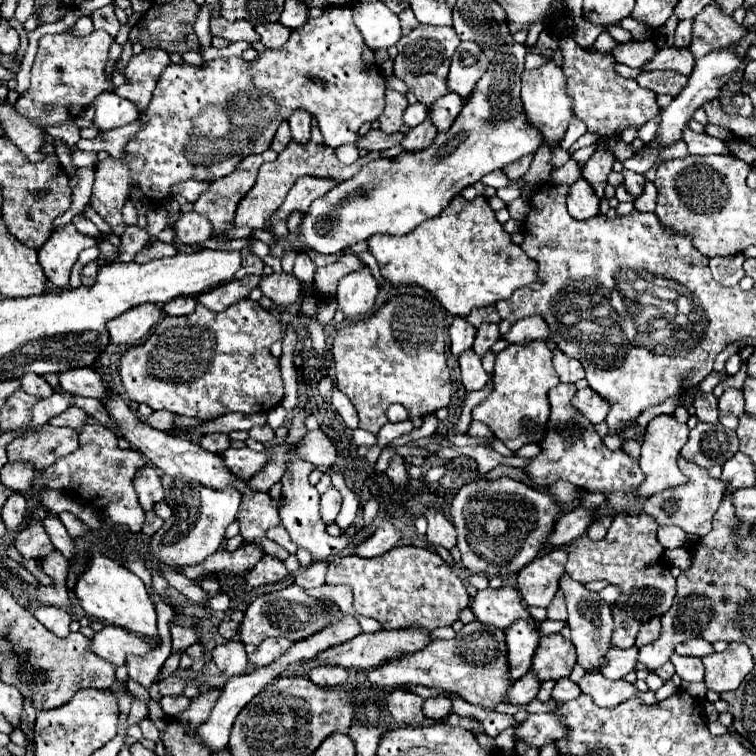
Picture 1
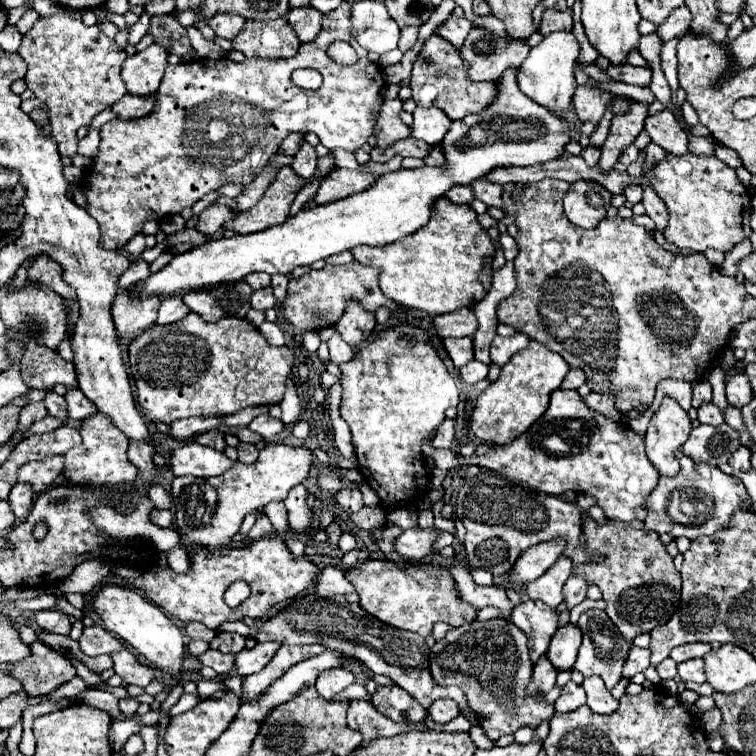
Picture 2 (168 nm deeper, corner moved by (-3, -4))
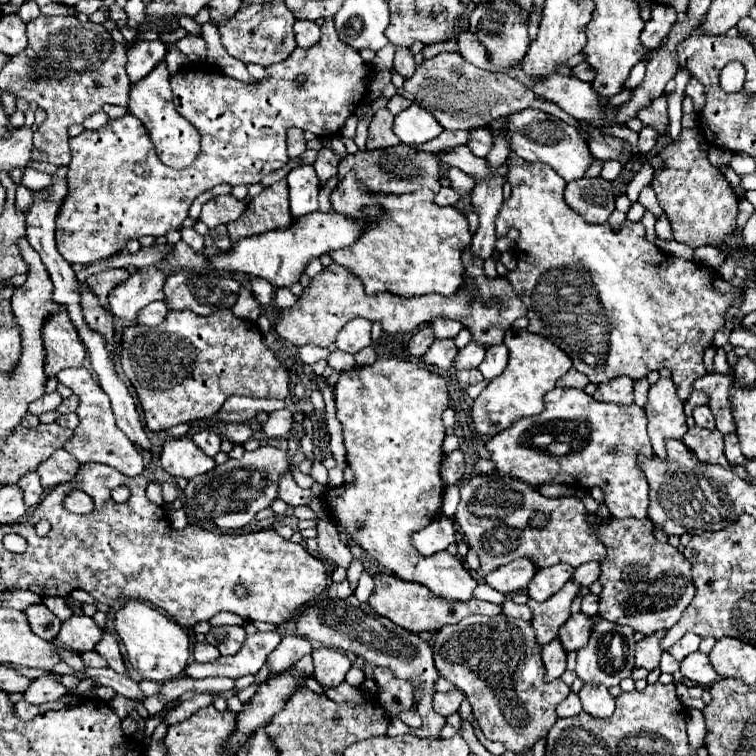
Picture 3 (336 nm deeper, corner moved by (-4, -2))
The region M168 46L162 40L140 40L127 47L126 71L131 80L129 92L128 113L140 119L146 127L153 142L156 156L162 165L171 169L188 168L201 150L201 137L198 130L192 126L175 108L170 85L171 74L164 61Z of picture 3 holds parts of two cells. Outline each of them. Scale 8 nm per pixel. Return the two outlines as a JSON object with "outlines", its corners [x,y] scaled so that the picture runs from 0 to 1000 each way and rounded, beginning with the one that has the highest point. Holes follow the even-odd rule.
{"outlines":[[[[185,53],[168,62],[167,94],[173,110],[188,106],[204,87],[217,81],[222,61],[214,53]]],[[[213,81],[183,108],[173,110],[171,122],[169,149],[185,157],[193,168],[202,188],[206,206],[214,218],[226,224],[249,222],[266,198],[266,181],[262,172],[254,167],[231,143],[229,123],[225,112],[226,98],[218,81]]]]}

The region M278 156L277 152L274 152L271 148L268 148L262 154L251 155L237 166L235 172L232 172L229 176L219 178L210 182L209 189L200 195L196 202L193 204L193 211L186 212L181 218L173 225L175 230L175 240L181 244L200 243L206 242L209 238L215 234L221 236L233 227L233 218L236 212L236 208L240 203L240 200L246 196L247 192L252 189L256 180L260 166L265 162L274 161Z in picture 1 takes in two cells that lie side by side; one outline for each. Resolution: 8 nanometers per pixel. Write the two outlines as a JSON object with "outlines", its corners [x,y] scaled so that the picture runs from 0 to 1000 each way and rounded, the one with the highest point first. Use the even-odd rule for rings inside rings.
{"outlines":[[[[354,196],[347,204],[332,205],[313,220],[311,228],[307,228],[303,233],[290,235],[278,241],[276,250],[265,258],[259,267],[255,270],[255,279],[263,280],[267,284],[272,284],[280,295],[283,310],[292,312],[308,300],[308,288],[312,280],[312,275],[317,269],[317,265],[325,259],[327,254],[333,250],[339,238],[344,220],[351,214],[362,213],[368,206],[366,201],[362,201],[358,196]]],[[[259,279],[243,282],[229,298],[231,317],[239,323],[272,320],[282,313],[283,306],[278,290]]]]}

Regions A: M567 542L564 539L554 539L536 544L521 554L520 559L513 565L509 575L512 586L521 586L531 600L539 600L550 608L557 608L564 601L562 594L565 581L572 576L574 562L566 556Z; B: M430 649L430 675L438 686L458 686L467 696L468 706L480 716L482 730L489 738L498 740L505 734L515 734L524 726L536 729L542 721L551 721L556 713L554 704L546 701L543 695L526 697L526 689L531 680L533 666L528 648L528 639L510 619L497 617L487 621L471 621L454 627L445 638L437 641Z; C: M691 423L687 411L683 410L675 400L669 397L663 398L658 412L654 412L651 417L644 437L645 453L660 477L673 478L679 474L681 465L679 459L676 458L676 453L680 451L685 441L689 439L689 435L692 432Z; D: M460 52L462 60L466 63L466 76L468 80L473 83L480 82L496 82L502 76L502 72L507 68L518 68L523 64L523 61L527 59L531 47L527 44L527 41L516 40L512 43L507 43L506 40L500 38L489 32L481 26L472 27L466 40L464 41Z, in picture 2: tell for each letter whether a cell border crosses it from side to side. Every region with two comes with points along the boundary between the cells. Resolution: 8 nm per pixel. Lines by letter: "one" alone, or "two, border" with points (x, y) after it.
A: two, border (564, 554), (539, 577), (521, 586)
B: one
C: one
D: one

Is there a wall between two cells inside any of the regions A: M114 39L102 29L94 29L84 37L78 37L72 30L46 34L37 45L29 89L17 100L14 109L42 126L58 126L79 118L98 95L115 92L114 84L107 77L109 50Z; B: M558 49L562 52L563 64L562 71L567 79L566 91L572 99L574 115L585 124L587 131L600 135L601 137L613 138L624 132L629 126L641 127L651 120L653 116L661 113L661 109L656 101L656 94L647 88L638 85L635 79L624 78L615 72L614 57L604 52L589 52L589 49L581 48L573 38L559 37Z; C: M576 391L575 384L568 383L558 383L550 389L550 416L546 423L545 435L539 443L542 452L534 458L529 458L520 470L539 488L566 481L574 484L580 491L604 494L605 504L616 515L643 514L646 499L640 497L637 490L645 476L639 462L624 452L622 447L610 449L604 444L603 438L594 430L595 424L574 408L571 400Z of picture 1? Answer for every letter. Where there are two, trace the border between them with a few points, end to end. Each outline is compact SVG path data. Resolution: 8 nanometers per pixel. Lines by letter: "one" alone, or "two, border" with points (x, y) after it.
A: one
B: one
C: one

